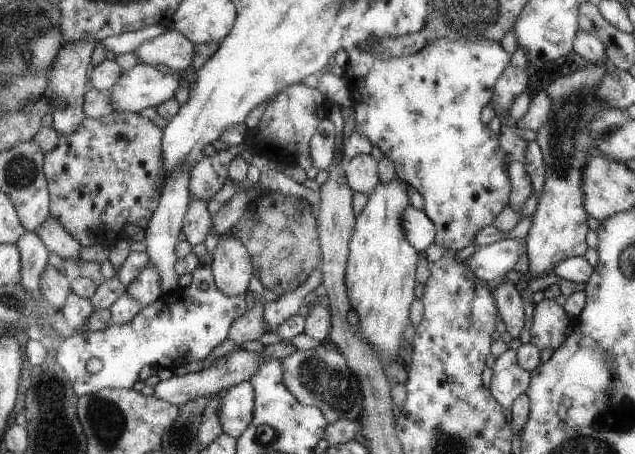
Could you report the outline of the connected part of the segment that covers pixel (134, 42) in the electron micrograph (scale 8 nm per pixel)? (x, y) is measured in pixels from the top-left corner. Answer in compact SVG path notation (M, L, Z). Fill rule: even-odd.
M158 24L155 26L146 26L138 31L124 32L120 35L110 36L106 40L100 40L102 48L117 54L134 53L136 48L140 48L144 42L157 38L165 33L170 27L169 24Z

